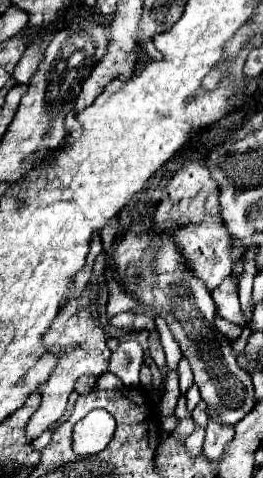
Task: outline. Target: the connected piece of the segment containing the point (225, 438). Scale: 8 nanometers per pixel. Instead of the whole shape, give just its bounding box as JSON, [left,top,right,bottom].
[203,416,233,462]

